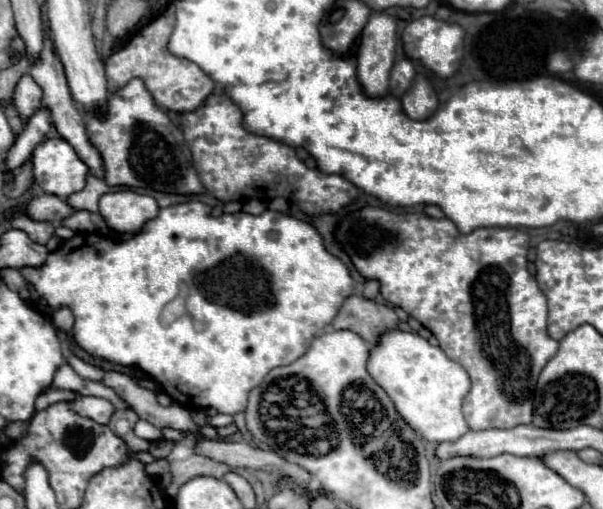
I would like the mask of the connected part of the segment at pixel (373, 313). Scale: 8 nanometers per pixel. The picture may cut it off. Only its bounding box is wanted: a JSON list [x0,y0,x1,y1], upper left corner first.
[333,295,399,343]

